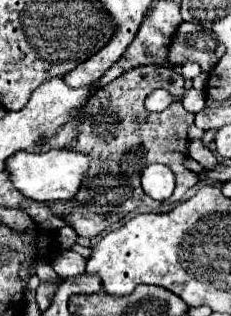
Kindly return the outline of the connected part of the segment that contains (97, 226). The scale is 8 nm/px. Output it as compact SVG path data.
M161 65L133 67L131 71L125 71L115 81L105 85L105 95L101 95L101 99L93 99L93 103L89 103L89 111L85 111L79 135L69 145L69 149L93 153L93 167L89 169L89 179L85 181L85 187L81 189L81 193L75 195L81 207L63 217L79 235L91 239L135 209L157 209L159 205L163 205L163 201L151 199L141 189L141 173L153 163L167 165L177 179L175 191L165 203L179 201L199 181L197 173L185 167L185 159L189 157L187 129L193 125L195 115L185 111L181 107L181 101L173 101L161 113L151 113L143 107L145 97L159 87L167 89L173 97L183 95L185 87L179 69Z

